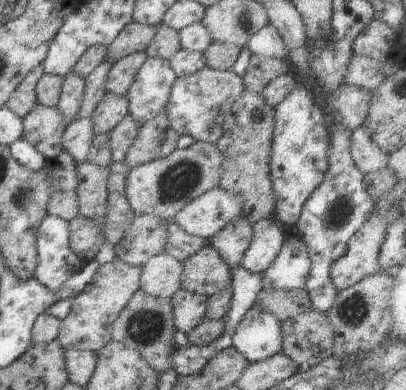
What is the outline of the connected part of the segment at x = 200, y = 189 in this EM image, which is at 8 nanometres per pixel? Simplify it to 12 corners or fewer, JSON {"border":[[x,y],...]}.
{"border":[[197,141],[134,167],[136,216],[174,220],[220,186],[215,142]]}

